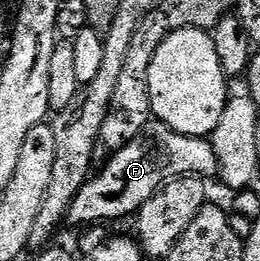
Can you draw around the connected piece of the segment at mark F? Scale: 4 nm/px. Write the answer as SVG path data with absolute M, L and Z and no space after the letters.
M152 119L138 137L112 153L100 169L103 170L100 173L98 170L84 183L81 191L77 191L67 212L67 221L70 224L95 227L100 223L107 223L103 221L119 221L122 217L134 218L139 208L149 203L155 192L169 181L192 175L204 179L211 179L211 176L214 178L219 171L219 160L208 138L175 133L167 125Z

